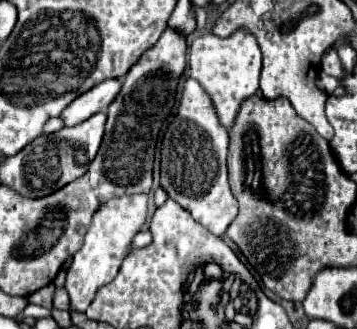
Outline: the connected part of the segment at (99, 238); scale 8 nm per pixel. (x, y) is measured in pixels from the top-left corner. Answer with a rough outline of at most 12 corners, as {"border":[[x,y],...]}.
{"border":[[147,195],[99,205],[67,269],[69,311],[115,279]]}

